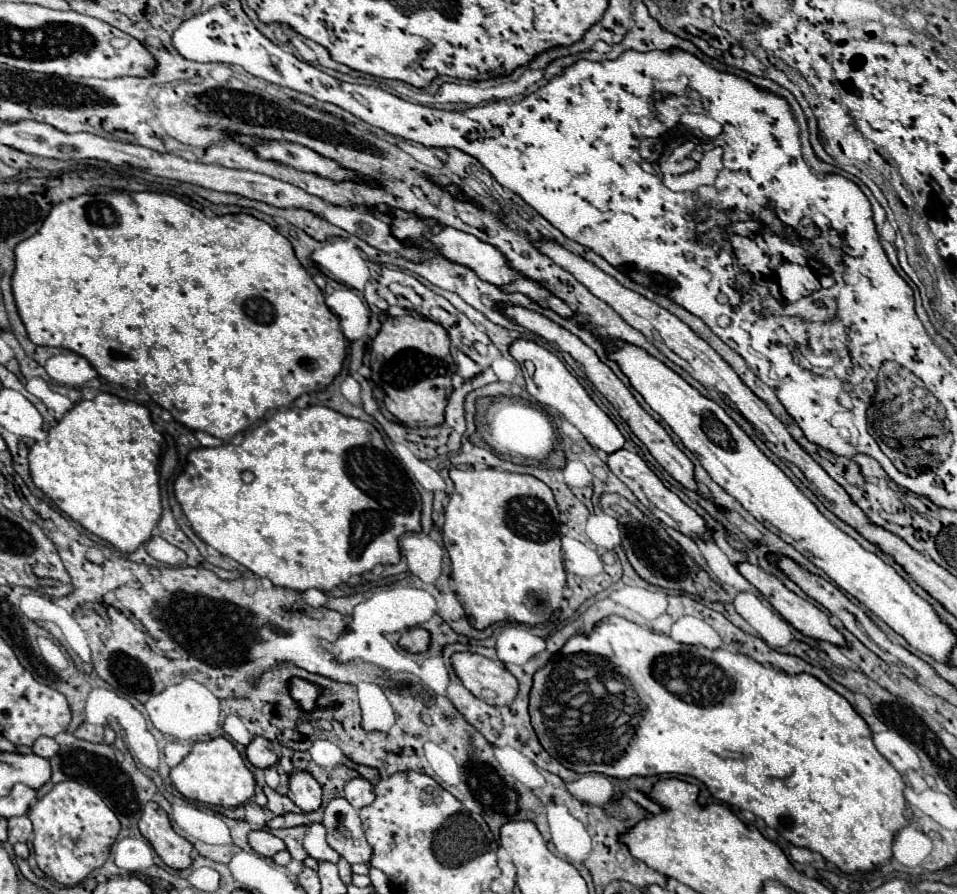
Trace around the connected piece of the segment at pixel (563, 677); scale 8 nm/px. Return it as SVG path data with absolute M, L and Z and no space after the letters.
M608 616L598 622L590 636L576 634L572 636L564 648L554 654L544 668L534 674L534 688L530 692L530 718L532 726L540 738L544 750L556 758L566 768L572 768L580 774L600 772L614 778L630 778L630 776L654 776L654 774L688 774L706 784L712 796L724 804L750 810L758 818L762 818L770 828L776 828L780 836L794 846L804 846L822 854L828 862L838 866L846 874L854 874L860 870L874 870L876 866L886 864L892 858L892 842L898 830L908 826L904 816L906 810L906 780L902 774L876 750L872 742L872 732L862 716L850 706L850 702L822 684L812 674L786 674L778 672L770 666L762 666L750 656L732 654L724 648L708 650L702 646L684 646L674 642L666 634L656 634L636 622L630 622L620 616Z

